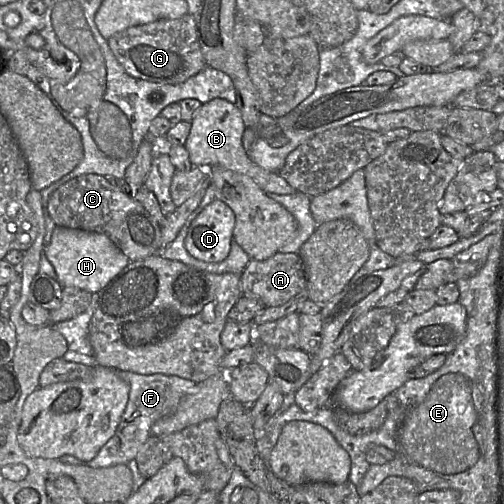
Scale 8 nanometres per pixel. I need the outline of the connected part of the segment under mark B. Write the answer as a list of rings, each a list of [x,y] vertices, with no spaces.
[[[213,99],[202,104],[191,120],[191,131],[185,143],[190,161],[196,167],[204,169],[222,167],[246,175],[253,179],[266,193],[288,195],[296,192],[277,172],[268,171],[250,159],[243,146],[245,129],[241,111],[236,104],[225,99]]]

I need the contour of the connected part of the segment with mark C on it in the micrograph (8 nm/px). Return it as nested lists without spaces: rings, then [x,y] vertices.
[[[85,174],[69,180],[52,193],[47,209],[58,226],[107,235],[131,262],[161,251],[161,226],[158,222],[140,202],[102,175]]]

